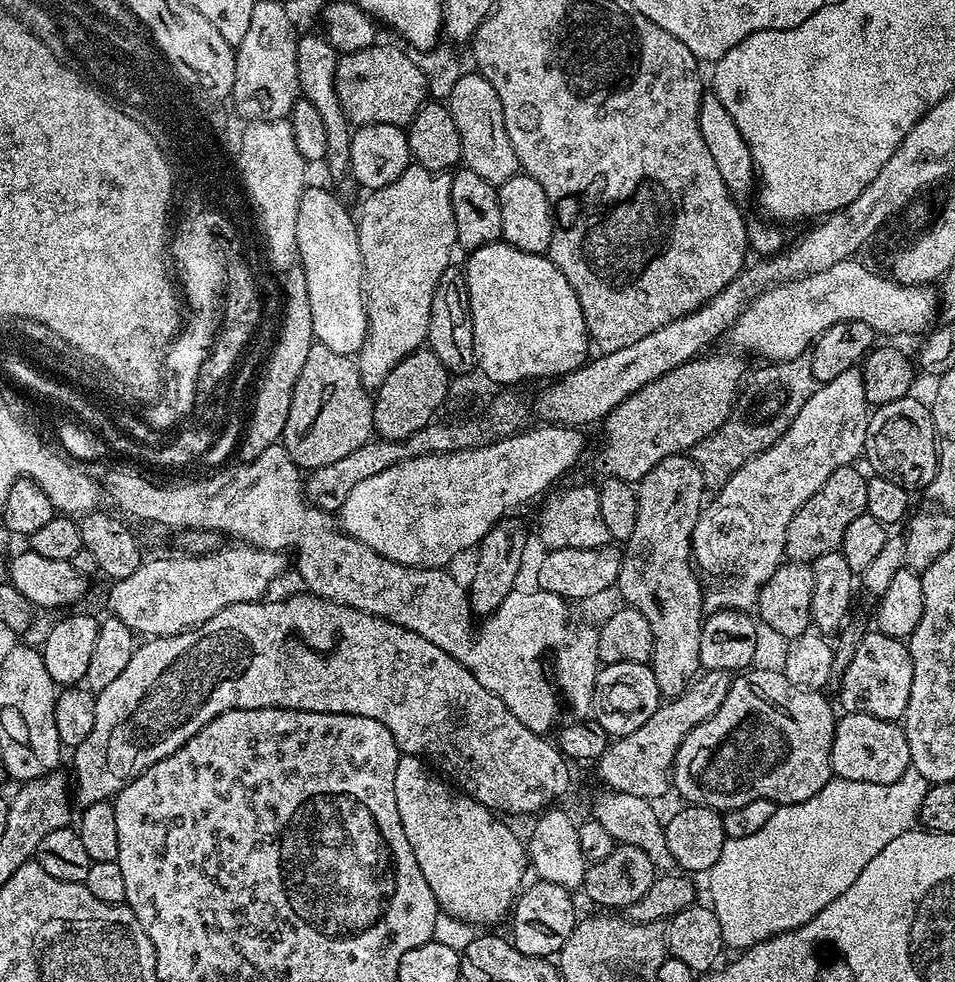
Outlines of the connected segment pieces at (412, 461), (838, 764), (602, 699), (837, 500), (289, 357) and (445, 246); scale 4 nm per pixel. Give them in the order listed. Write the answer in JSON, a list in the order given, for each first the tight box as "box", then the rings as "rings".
[{"box":[338,423,584,569],"rings":[[[545,423],[540,427],[544,428],[532,426],[481,448],[415,456],[390,466],[390,470],[382,470],[382,474],[373,474],[358,482],[358,486],[350,490],[346,502],[342,502],[338,513],[339,527],[346,535],[382,554],[382,558],[390,558],[408,568],[447,569],[455,556],[471,553],[481,538],[511,513],[508,512],[511,508],[528,504],[535,496],[543,497],[553,487],[551,484],[559,476],[566,475],[583,454],[584,436],[580,433],[583,431],[562,424]]]},{"box":[830,712,912,784],"rings":[[[849,712],[837,719],[830,762],[833,777],[842,780],[861,780],[875,784],[898,782],[902,774],[906,774],[912,767],[910,742],[906,742],[906,734],[899,723],[874,718],[870,714]]]},{"box":[591,663,662,738],"rings":[[[651,663],[606,664],[599,669],[594,682],[591,715],[600,723],[602,730],[608,732],[609,737],[619,738],[634,734],[634,730],[638,730],[638,726],[642,726],[650,714],[660,709],[661,703],[662,697]]]},{"box":[785,466,868,564],"rings":[[[849,466],[834,470],[820,489],[794,514],[790,526],[786,530],[785,557],[798,564],[811,564],[813,560],[822,558],[822,554],[837,551],[846,534],[846,526],[854,522],[854,518],[865,515],[866,490],[868,480],[859,472],[859,467]]]},{"box":[238,266,316,462],"rings":[[[297,266],[287,269],[283,278],[288,281],[288,324],[285,324],[284,336],[273,345],[263,361],[262,371],[258,376],[260,381],[257,382],[256,393],[252,396],[248,429],[243,429],[238,445],[239,459],[244,462],[258,458],[262,450],[266,450],[283,437],[286,414],[290,412],[290,398],[294,398],[294,382],[298,382],[298,374],[302,374],[302,365],[310,354],[310,346],[316,340],[314,318],[310,315],[310,293],[306,287],[306,274]]]},{"box":[355,162,457,390],"rings":[[[412,162],[390,186],[371,189],[358,212],[358,231],[364,267],[364,303],[368,309],[368,337],[355,357],[365,388],[375,390],[402,362],[427,341],[430,306],[434,290],[444,271],[453,263],[452,248],[457,247],[454,208],[450,198],[452,177],[448,172],[431,172]]]}]

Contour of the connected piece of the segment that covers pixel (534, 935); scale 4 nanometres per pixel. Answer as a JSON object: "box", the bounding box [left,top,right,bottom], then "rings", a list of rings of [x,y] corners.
{"box":[510,879,576,958],"rings":[[[537,879],[535,883],[530,886],[528,884],[515,899],[510,912],[510,939],[522,954],[552,958],[559,954],[566,938],[570,938],[570,934],[576,929],[576,904],[572,901],[573,893],[569,889],[541,879]]]}

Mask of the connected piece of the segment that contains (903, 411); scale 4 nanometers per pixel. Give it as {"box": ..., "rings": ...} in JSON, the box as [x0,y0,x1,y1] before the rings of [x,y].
{"box":[864,394,938,490],"rings":[[[909,394],[894,402],[886,402],[869,415],[864,456],[872,463],[871,471],[875,475],[909,490],[924,490],[930,482],[934,482],[938,466],[936,431],[931,407],[914,397]]]}

